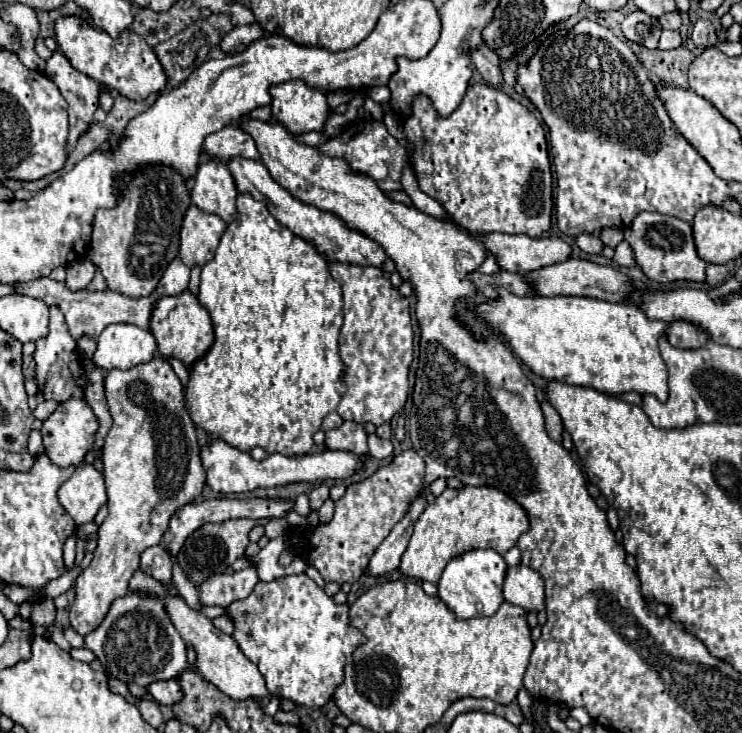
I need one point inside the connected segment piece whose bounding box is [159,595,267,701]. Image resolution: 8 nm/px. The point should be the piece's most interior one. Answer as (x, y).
(220, 660)

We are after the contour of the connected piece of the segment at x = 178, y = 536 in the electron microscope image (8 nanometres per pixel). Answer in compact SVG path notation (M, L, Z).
M211 499L211 501L201 501L201 503L187 503L179 507L171 521L167 531L163 533L163 547L171 557L175 557L195 529L199 529L203 523L221 523L227 519L237 519L237 517L249 517L249 519L261 519L261 517L283 517L289 509L293 509L293 501L267 501L267 499L251 499L251 501L235 501L235 499Z

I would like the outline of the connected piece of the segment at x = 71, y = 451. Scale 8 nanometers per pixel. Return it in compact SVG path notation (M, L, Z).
M71 397L67 401L59 403L57 409L43 421L41 435L43 435L45 455L49 457L49 461L53 465L59 465L59 467L71 467L73 465L73 467L77 467L85 459L85 455L93 449L97 429L99 429L99 419L95 417L89 403L85 399Z

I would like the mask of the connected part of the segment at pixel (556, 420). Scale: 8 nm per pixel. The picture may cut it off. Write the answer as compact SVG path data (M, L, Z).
M541 401L541 411L545 415L545 427L547 427L547 433L553 441L561 443L561 431L563 431L563 425L561 425L561 417L559 413L555 411L555 407L549 403L549 401Z

